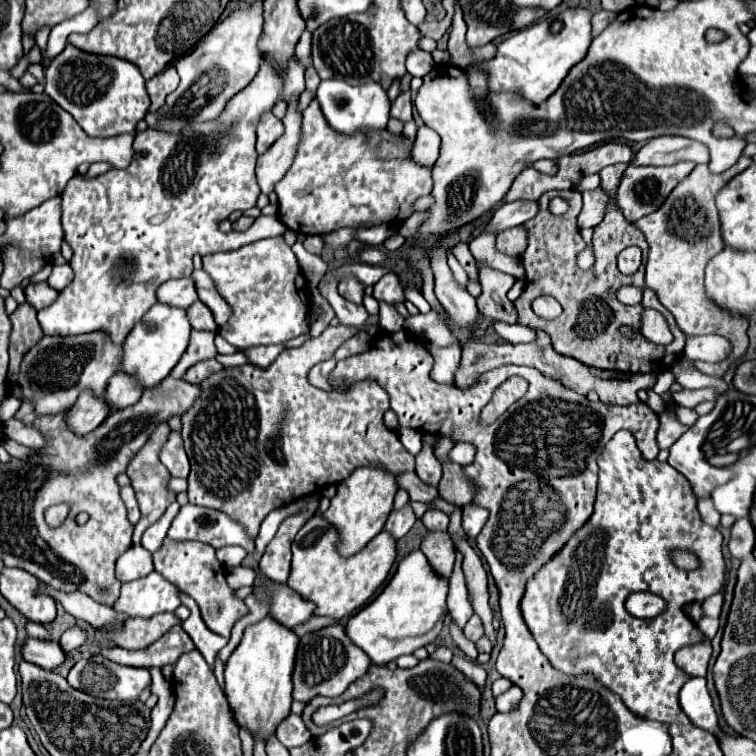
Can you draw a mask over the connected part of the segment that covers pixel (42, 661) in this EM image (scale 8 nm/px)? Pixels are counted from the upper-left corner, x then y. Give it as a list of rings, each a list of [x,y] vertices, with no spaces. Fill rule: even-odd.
[[[28,637],[22,645],[22,657],[28,663],[34,663],[46,671],[54,671],[64,663],[64,651],[54,641],[38,641]]]

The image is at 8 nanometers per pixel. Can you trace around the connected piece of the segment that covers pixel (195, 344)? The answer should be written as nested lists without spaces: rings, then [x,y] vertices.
[[[192,331],[192,337],[190,337],[190,345],[184,353],[184,357],[178,361],[178,365],[172,369],[172,377],[174,379],[182,379],[184,373],[204,361],[204,359],[214,359],[218,355],[216,351],[216,345],[214,345],[214,333],[204,333],[204,331]]]

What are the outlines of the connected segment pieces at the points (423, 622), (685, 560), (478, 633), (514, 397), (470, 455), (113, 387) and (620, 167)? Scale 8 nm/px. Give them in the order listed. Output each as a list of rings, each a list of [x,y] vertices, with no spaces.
[[[412,551],[398,563],[394,577],[384,591],[370,605],[350,617],[346,625],[348,637],[368,653],[374,665],[386,665],[400,655],[410,655],[438,637],[448,613],[446,595],[448,579],[430,567],[422,551]]]
[[[674,549],[674,553],[670,553],[670,557],[672,557],[674,565],[684,571],[694,571],[700,567],[700,559],[694,553],[688,553],[684,549]]]
[[[472,617],[472,619],[466,623],[466,627],[464,627],[464,635],[466,635],[466,639],[470,639],[472,643],[476,643],[476,641],[482,637],[482,633],[484,633],[484,627],[482,627],[482,621],[480,621],[478,617]]]
[[[510,377],[506,379],[492,395],[490,402],[480,413],[480,425],[490,425],[498,419],[498,415],[504,414],[512,403],[516,403],[520,397],[524,397],[528,391],[528,381],[524,377]]]
[[[458,443],[452,453],[450,453],[450,459],[456,461],[456,463],[462,463],[462,465],[468,465],[474,461],[474,455],[476,455],[476,447],[472,447],[470,443]]]
[[[118,371],[112,381],[106,387],[106,401],[114,409],[124,409],[128,405],[134,405],[142,395],[142,387],[134,377],[130,377],[124,371]]]
[[[618,163],[618,165],[612,165],[612,167],[604,167],[598,175],[600,175],[600,189],[608,193],[608,197],[614,197],[614,191],[618,189],[620,185],[620,177],[624,173],[628,165],[626,163]]]

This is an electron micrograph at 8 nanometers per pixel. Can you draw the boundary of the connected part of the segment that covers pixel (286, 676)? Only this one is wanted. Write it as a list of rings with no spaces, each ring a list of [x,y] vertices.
[[[264,617],[262,621],[246,627],[240,645],[234,649],[226,663],[226,697],[234,711],[234,719],[248,731],[260,733],[262,739],[274,733],[276,725],[290,713],[296,649],[298,635],[294,631],[288,631],[276,619]]]

